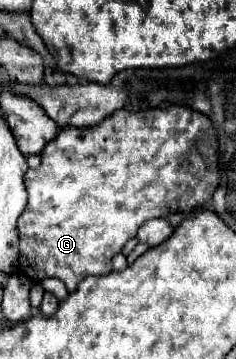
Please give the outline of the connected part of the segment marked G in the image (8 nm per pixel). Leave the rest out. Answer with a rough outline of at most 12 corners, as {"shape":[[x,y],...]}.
{"shape":[[183,105],[63,127],[23,181],[17,271],[71,293],[145,221],[209,203]]}

